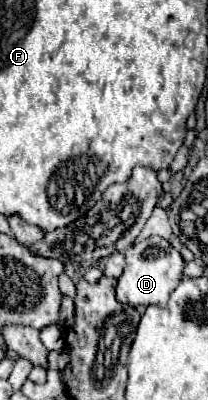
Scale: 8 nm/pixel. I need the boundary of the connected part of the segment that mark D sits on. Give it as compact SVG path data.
M153 235L145 241L133 243L125 251L125 257L127 257L127 265L123 275L117 281L117 299L123 305L131 305L131 307L137 307L137 305L167 307L169 295L173 293L173 289L179 285L183 277L185 261L181 253L175 247L171 247L163 237Z

